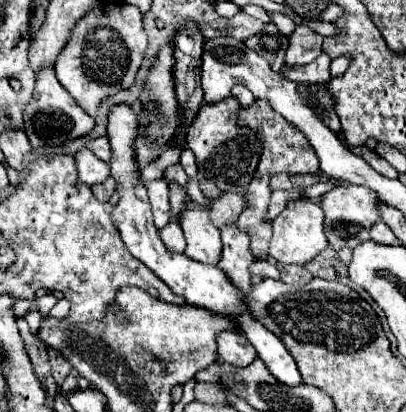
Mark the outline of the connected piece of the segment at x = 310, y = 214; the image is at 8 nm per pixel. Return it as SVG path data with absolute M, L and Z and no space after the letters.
M311 199L289 201L287 207L273 219L273 239L269 245L269 253L279 263L303 265L311 261L325 247L327 247L327 237L323 233L323 209L319 207L319 203L313 203Z

